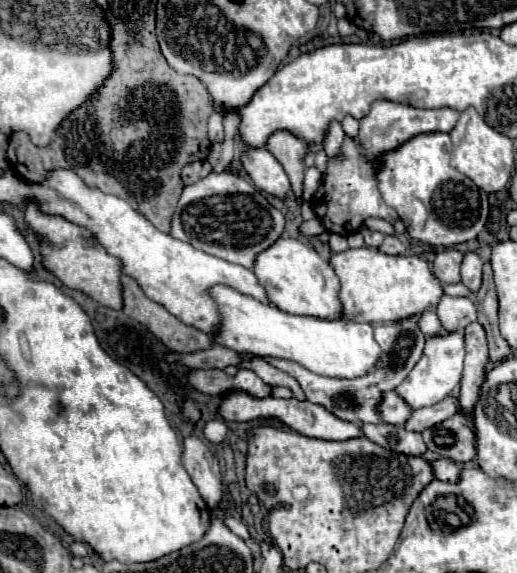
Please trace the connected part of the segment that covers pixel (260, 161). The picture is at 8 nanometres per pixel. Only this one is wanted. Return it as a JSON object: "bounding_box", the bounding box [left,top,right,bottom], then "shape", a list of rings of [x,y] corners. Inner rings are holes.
{"bounding_box":[240,147,290,197],"shape":[[[248,147],[246,151],[242,151],[240,161],[258,189],[262,189],[270,195],[276,195],[276,197],[286,197],[286,193],[290,191],[288,175],[284,173],[284,169],[276,161],[276,157],[272,157],[272,153],[268,153],[268,149]]]}

